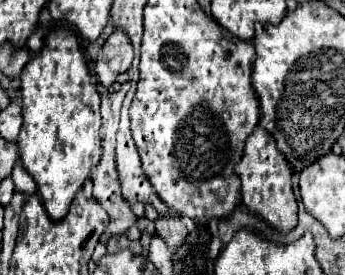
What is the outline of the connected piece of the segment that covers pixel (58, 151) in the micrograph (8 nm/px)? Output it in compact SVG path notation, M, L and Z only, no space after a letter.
M53 28L43 42L43 48L33 54L27 66L21 72L21 108L23 108L23 126L17 138L19 156L25 170L37 182L41 202L47 214L55 220L61 220L67 214L71 200L77 190L89 178L91 168L101 158L101 116L99 116L99 92L91 82L87 58L79 46L77 36L69 28Z

